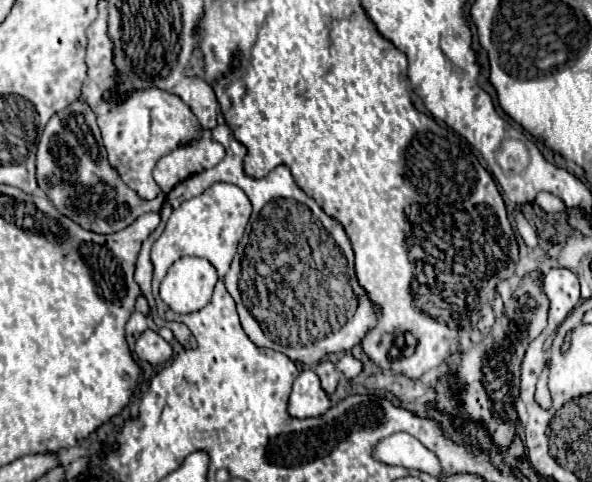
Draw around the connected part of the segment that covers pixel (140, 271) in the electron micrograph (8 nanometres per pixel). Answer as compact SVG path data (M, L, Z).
M221 124L211 134L213 140L225 148L225 158L217 166L189 176L167 194L167 200L161 208L161 224L143 242L143 248L139 252L135 280L141 286L143 296L149 300L155 324L159 328L167 326L181 346L197 346L197 340L185 324L167 322L157 316L155 300L151 294L153 264L149 260L149 252L153 240L161 236L171 212L181 202L199 196L215 182L229 182L239 186L249 196L253 210L249 230L246 230L239 243L229 272L224 278L247 336L257 346L279 350L293 362L307 366L319 364L321 358L331 352L347 352L357 346L365 332L375 326L379 310L369 302L367 292L357 284L353 276L353 250L343 226L329 218L315 202L311 202L309 196L299 190L287 166L277 166L269 176L253 180L243 172L245 148L231 136L231 130Z

